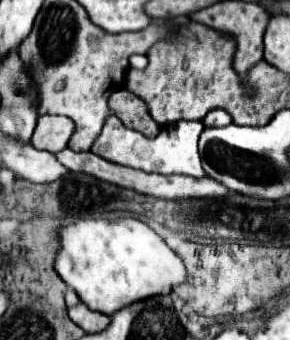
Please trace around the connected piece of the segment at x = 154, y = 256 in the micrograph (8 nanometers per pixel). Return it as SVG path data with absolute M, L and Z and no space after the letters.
M132 217L114 221L80 219L60 229L56 271L64 283L78 293L86 307L106 315L114 315L114 311L138 299L170 293L176 285L186 281L182 259L146 223Z

